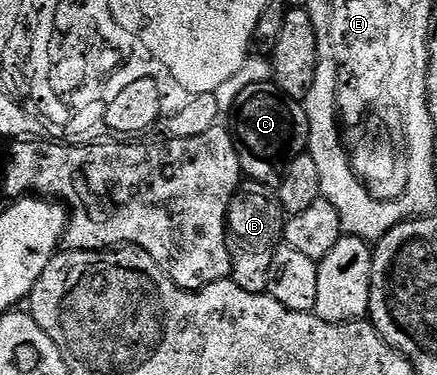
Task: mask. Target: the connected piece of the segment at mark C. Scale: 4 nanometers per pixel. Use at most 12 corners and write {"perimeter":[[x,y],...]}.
{"perimeter":[[269,79],[233,105],[242,174],[280,185],[306,152],[301,101]]}

